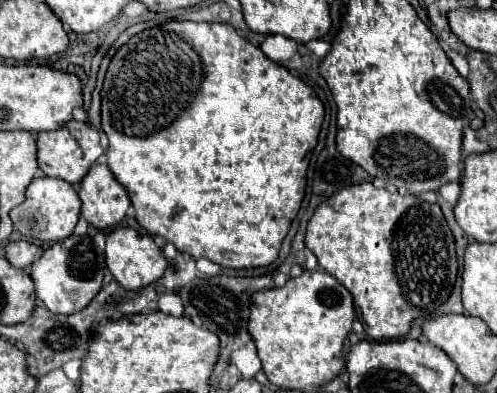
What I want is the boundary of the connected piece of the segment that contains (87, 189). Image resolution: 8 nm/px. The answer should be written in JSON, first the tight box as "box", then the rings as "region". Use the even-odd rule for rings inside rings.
{"box":[79,164,131,230],"region":[[[95,164],[79,184],[83,202],[81,216],[99,230],[111,230],[121,224],[131,208],[129,192],[117,182],[107,166]]]}

